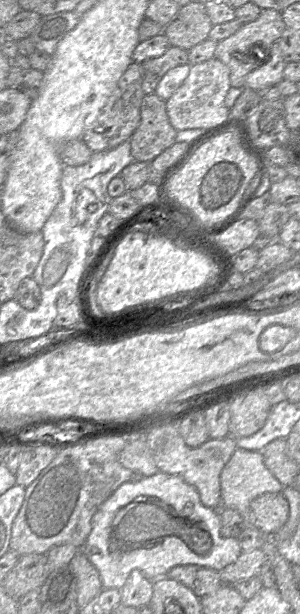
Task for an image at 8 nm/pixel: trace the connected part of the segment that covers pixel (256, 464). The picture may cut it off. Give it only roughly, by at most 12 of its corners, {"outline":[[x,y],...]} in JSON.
{"outline":[[237,448],[221,474],[222,506],[250,524],[250,502],[284,488],[261,452]]}

